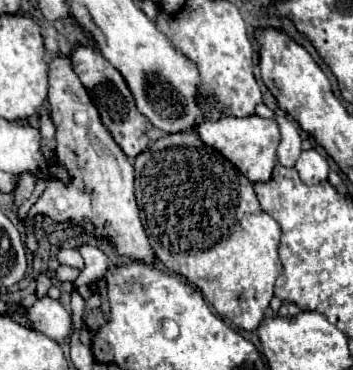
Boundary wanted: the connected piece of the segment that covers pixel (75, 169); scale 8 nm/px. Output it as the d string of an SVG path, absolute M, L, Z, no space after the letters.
M57 56L51 62L49 106L51 106L51 118L57 128L55 156L59 164L63 164L69 170L71 182L63 184L51 178L47 182L45 192L31 206L25 218L25 244L29 252L35 254L39 250L33 222L35 222L35 216L43 214L53 218L59 224L73 222L79 228L83 228L87 234L95 238L105 238L115 248L117 254L155 266L157 256L141 226L139 208L133 194L133 182L135 182L133 164L117 146L113 136L101 124L99 112L93 106L85 86L79 82L77 74L73 72L69 58Z

